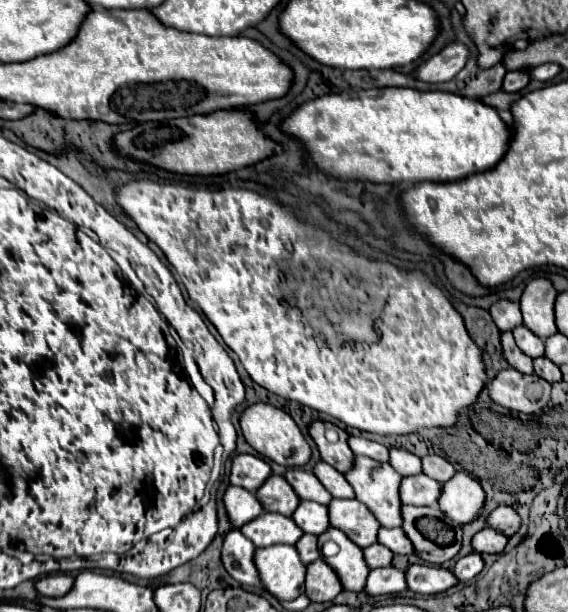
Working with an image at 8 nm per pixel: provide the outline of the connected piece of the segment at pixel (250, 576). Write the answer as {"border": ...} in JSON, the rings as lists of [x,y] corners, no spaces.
{"border":[[[236,529],[226,535],[226,541],[222,545],[222,563],[238,583],[264,589],[254,563],[254,551],[256,547],[252,547],[252,543]]]}

